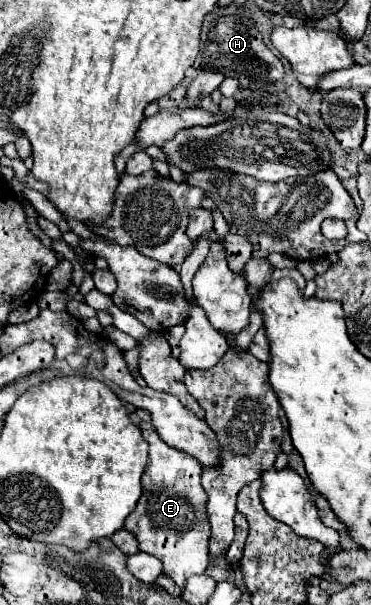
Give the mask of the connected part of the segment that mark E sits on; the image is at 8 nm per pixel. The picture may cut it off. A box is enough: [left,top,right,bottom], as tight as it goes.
[125,422,209,588]

